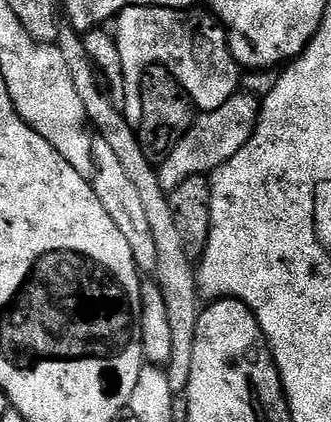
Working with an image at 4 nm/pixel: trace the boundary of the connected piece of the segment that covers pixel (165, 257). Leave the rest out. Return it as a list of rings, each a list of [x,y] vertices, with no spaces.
[[[68,26],[62,27],[55,43],[57,49],[63,54],[63,63],[71,73],[71,82],[75,86],[75,91],[83,101],[86,121],[91,125],[92,131],[103,142],[109,143],[111,150],[115,150],[116,157],[123,165],[123,171],[127,173],[127,178],[131,178],[131,186],[135,186],[140,200],[143,201],[147,223],[151,226],[152,237],[155,238],[155,258],[157,259],[155,283],[161,288],[163,302],[167,302],[167,323],[171,326],[171,358],[167,365],[167,375],[173,393],[184,393],[191,378],[191,358],[195,355],[195,326],[199,326],[203,307],[203,297],[197,291],[194,261],[189,260],[187,252],[183,250],[183,242],[179,239],[179,233],[171,215],[169,197],[166,189],[161,186],[158,169],[151,157],[143,150],[137,137],[137,129],[129,125],[124,111],[109,99],[106,89],[99,83],[99,73],[87,54],[87,46],[82,33]]]

